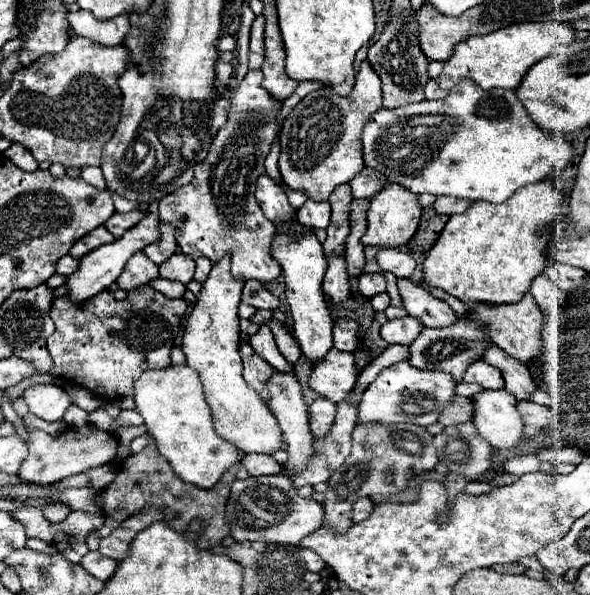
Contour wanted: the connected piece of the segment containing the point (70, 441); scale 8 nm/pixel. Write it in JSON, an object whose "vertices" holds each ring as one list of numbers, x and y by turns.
{"vertices":[[84,424,80,428,70,428,68,434,60,434,60,438,52,438,44,432,32,432,28,440,30,454,20,466,20,478,36,484,52,484,70,474,80,474,82,470,110,464,118,452,118,440,114,434,98,430,94,424]]}

